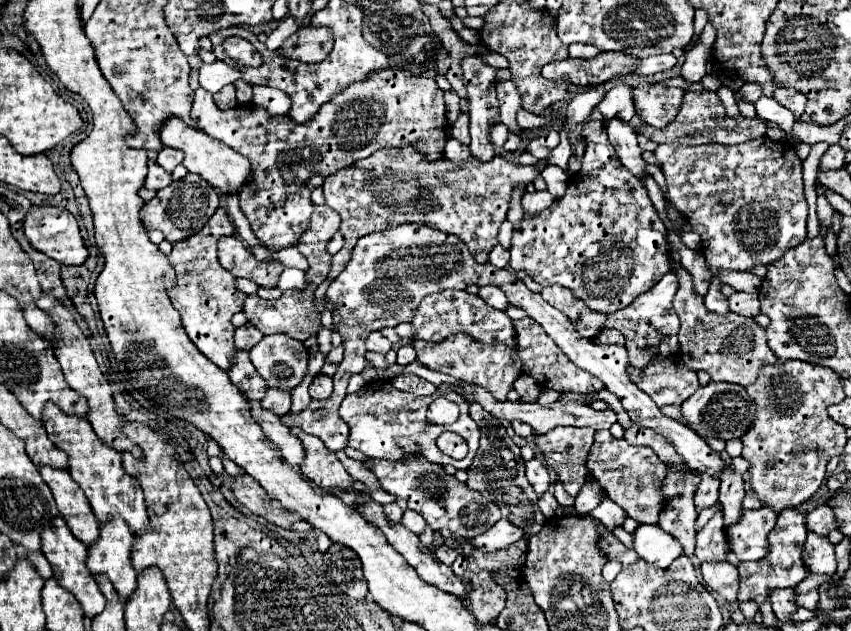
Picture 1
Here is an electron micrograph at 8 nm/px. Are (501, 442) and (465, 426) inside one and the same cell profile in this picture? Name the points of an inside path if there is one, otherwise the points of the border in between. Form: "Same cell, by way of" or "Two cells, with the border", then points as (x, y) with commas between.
Two cells, with the border (468, 470), (480, 445), (479, 425), (475, 423), (475, 420), (469, 413), (469, 402)

